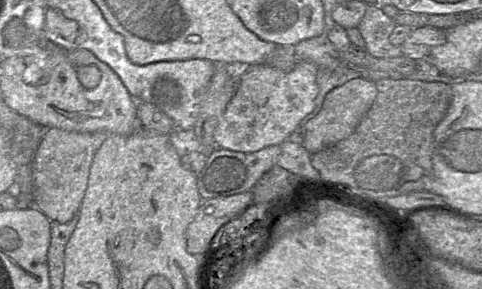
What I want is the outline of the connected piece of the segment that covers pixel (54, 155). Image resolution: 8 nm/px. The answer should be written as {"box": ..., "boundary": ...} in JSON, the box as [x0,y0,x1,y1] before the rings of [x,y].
{"box":[32,129,93,223],"boundary":[[[45,129],[32,162],[33,205],[50,221],[67,223],[79,211],[93,156],[90,133]]]}

